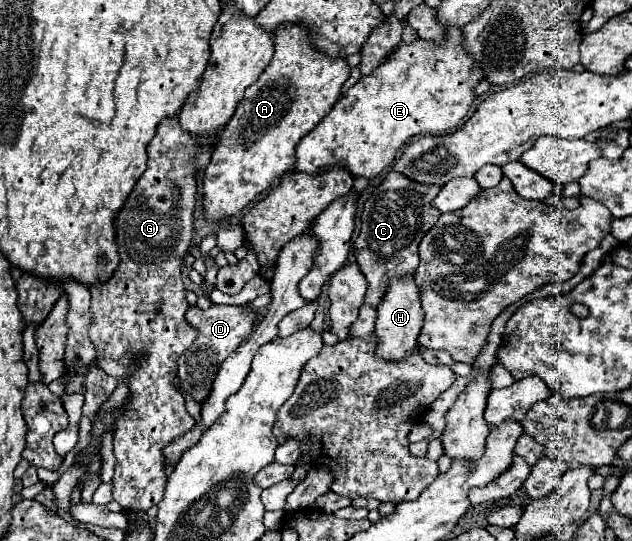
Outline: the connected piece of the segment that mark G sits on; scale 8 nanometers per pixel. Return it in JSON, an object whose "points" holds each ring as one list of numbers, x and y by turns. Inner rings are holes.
{"points":[[177,117,165,119,155,133,155,139,147,145,149,161,147,169,137,181,133,193,127,197,123,209,117,215,117,245,119,245,119,257,121,263,117,271,113,273,113,279,109,283,97,287,97,291,91,291,91,313,93,313,93,327,89,329,89,337,93,337,93,343,97,343,101,355,97,359,97,365,113,375,123,377,129,367,133,365,135,351,137,353,149,353,149,359,135,365,131,377,129,377,129,405,125,415,117,421,113,443,115,443,115,475,113,475,113,499,123,507,123,511,133,513,145,513,149,507,157,505,165,493,167,483,167,471,165,471,165,457,163,449,177,437,189,433,195,425,193,417,185,409,185,397,181,391,173,385,177,377,177,359,181,353,185,353,193,341,197,339,197,331,189,327,185,313,189,311,189,305,185,301,185,285,181,281,181,265,185,251,191,245,193,235,193,207,195,207,195,173,199,169,205,169,211,159,211,143,205,143,207,147,201,149,201,155,189,163,189,155,193,155,193,135,185,135,181,127,177,127]]}

